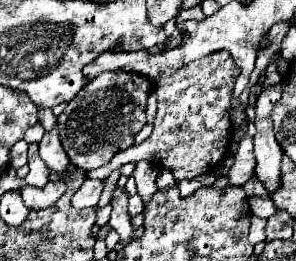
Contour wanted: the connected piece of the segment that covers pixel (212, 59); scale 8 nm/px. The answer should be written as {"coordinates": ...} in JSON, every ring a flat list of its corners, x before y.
{"coordinates":[[226,50,212,52,200,60,188,62,174,74,158,74,154,84,154,92,158,96,158,112,152,134,140,146,130,146,128,150,116,154,110,164,92,170,86,176,106,180,122,164,140,160,150,162,158,170,170,170,176,180,192,180,200,174,216,170,222,156,228,152,234,134,228,106,238,74,240,68,232,56,226,54]]}

